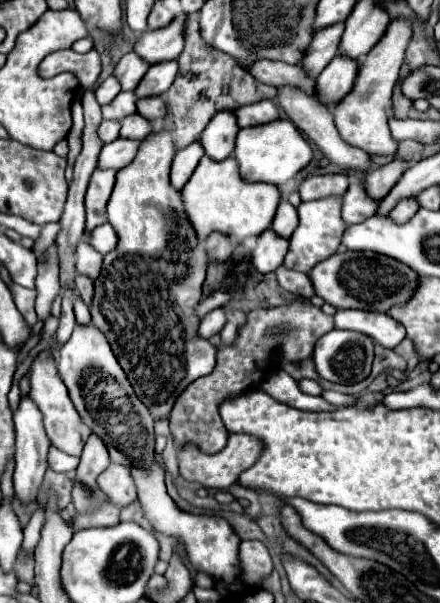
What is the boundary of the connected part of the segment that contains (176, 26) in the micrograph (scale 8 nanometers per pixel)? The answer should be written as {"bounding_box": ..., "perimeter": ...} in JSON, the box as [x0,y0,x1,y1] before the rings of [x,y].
{"bounding_box":[134,16,186,66],"perimeter":[[[178,16],[170,26],[162,28],[162,30],[146,30],[142,34],[142,38],[134,44],[134,52],[150,66],[168,62],[168,60],[176,60],[184,46],[184,42],[182,42],[184,18],[186,16]]]}

